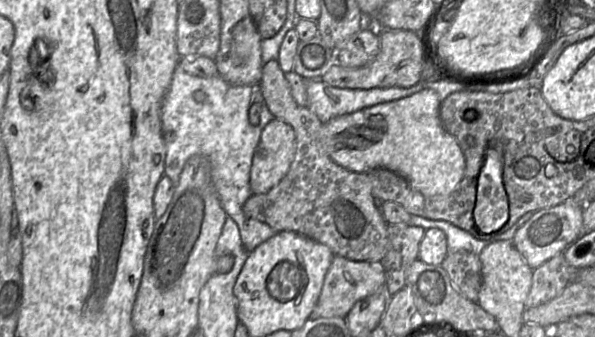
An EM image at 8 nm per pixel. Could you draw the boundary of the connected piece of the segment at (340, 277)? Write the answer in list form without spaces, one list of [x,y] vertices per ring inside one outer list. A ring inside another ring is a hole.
[[[335,255],[325,275],[323,287],[310,319],[344,318],[356,302],[385,289],[385,270],[380,262],[352,261]]]

